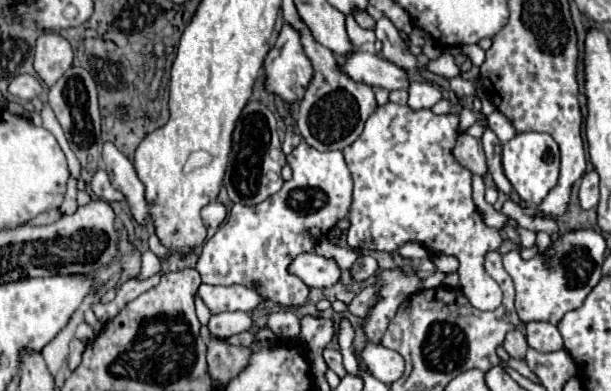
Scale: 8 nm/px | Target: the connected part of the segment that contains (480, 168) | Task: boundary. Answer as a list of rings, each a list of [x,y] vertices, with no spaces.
[[[460,134],[458,136],[458,144],[454,148],[454,156],[472,174],[486,176],[488,166],[486,166],[486,156],[484,156],[480,140],[476,140],[476,138],[468,136],[468,134]]]

